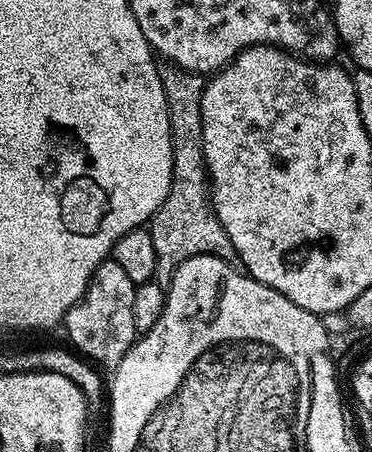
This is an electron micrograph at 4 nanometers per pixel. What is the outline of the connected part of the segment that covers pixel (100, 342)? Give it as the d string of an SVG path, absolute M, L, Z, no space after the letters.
M106 261L94 272L86 292L80 297L78 304L70 308L70 312L63 320L63 329L68 329L68 338L73 342L71 345L97 367L115 368L122 360L122 356L126 356L126 352L130 352L130 348L136 342L138 337L134 328L136 287L137 283L132 282L130 276L126 276L126 271L118 263Z

